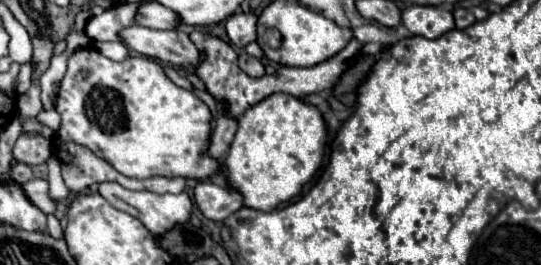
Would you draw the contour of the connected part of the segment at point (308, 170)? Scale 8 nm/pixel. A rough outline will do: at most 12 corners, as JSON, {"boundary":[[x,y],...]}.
{"boundary":[[269,95],[237,119],[227,185],[273,211],[317,173],[317,107]]}

